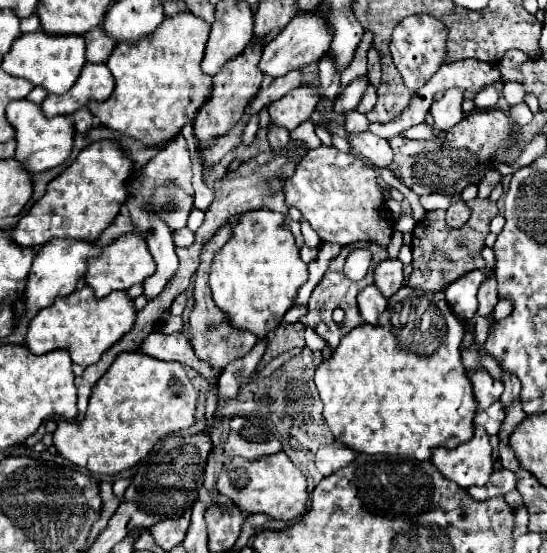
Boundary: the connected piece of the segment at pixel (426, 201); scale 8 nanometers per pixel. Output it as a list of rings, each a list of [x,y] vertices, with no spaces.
[[[434,192],[434,194],[424,194],[424,196],[420,196],[420,200],[422,200],[422,206],[424,206],[424,210],[446,210],[450,204],[452,204],[452,196],[448,196],[448,194],[438,194],[438,192]]]

